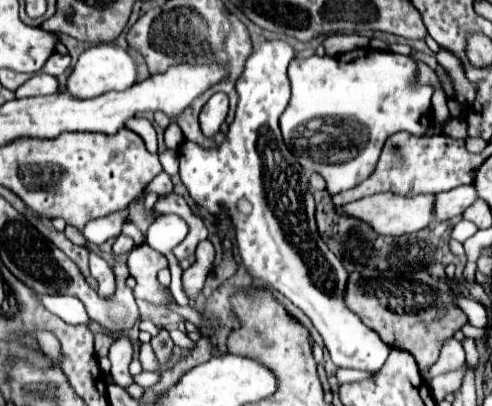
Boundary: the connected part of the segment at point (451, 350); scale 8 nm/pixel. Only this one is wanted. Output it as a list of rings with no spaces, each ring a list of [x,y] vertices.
[[[455,337],[449,343],[445,343],[443,347],[445,349],[441,351],[437,363],[433,367],[429,367],[427,371],[421,369],[421,377],[425,381],[431,381],[435,375],[445,373],[445,371],[451,371],[451,369],[457,369],[457,367],[461,367],[465,363],[465,349],[463,349],[463,345]]]

